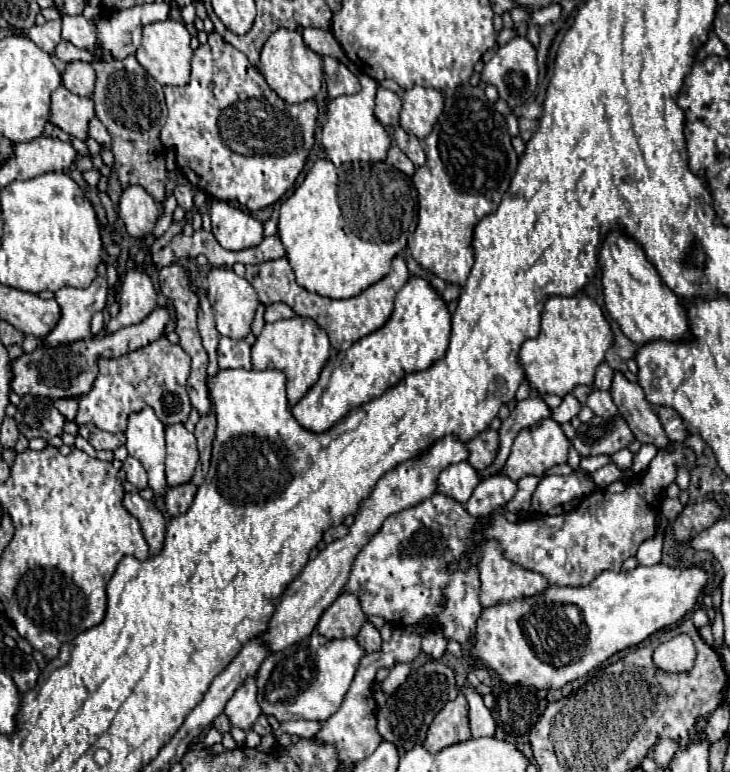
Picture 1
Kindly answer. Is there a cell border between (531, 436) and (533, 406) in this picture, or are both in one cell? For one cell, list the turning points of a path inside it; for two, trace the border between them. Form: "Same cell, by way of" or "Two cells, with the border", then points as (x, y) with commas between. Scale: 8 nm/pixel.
Two cells, with the border (502, 472), (518, 433), (526, 427), (533, 427), (540, 421), (551, 418)

